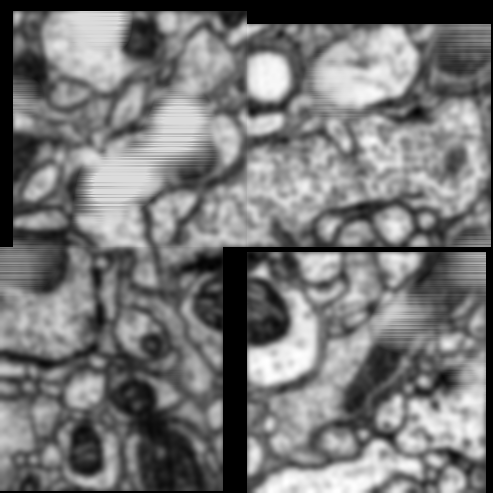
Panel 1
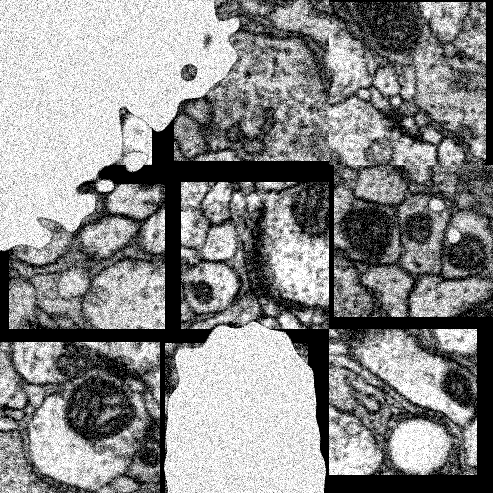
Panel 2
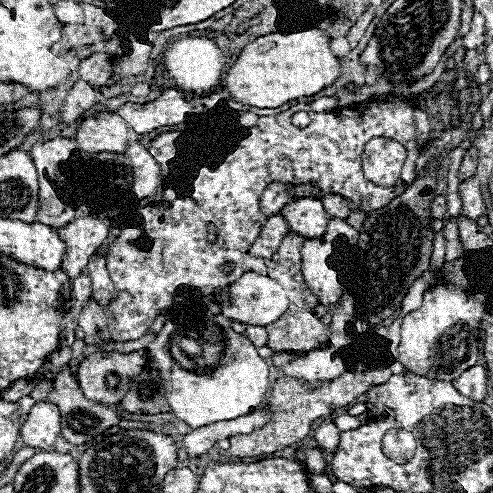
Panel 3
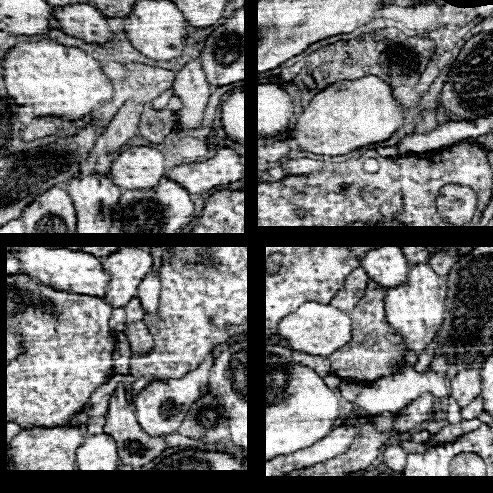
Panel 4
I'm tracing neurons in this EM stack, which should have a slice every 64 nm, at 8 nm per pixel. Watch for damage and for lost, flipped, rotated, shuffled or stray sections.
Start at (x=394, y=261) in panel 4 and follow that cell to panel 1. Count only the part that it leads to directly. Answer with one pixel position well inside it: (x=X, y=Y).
(x=395, y=225)

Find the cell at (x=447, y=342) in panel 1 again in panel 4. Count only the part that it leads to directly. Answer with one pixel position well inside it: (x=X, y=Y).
(x=465, y=388)

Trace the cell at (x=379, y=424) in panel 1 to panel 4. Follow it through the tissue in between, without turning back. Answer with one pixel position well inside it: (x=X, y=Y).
(x=394, y=457)

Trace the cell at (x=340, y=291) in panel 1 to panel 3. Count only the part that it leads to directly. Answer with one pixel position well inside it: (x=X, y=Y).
(x=259, y=334)

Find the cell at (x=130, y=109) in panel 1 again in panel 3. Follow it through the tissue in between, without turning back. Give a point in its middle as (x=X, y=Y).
(x=84, y=93)

